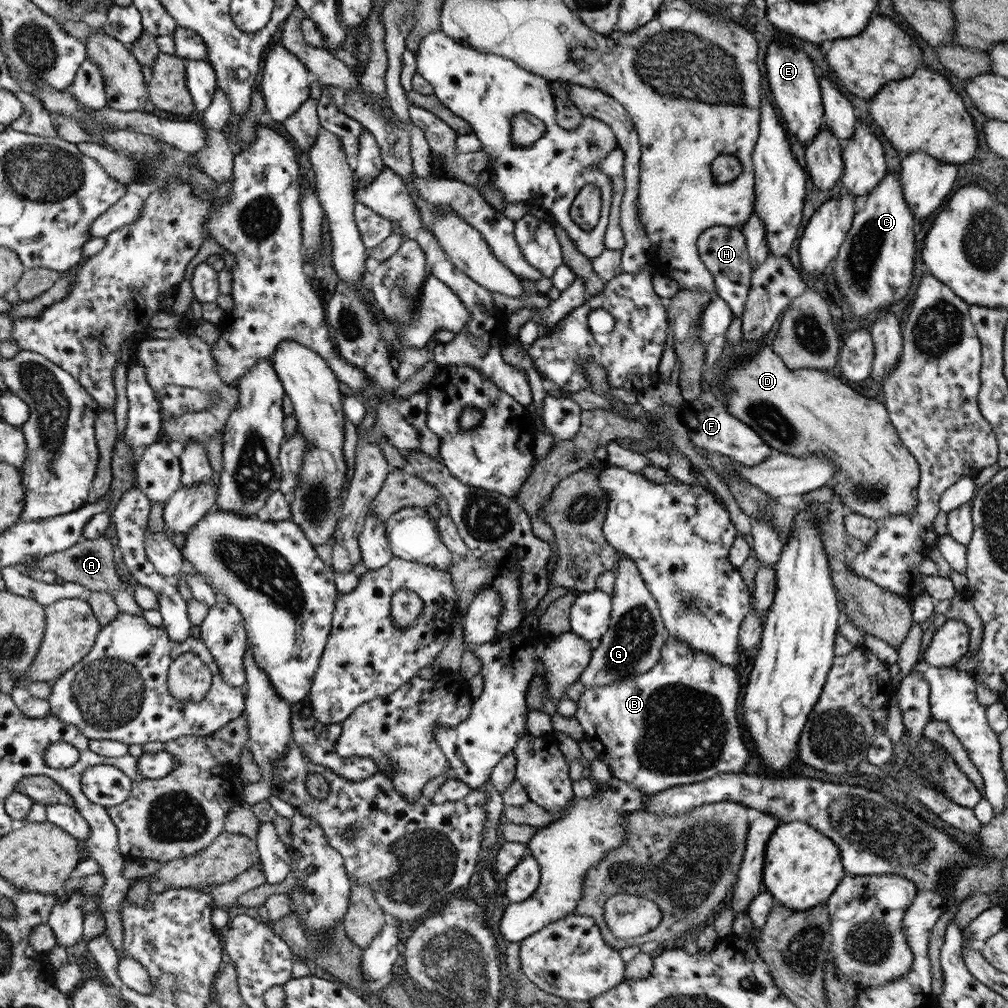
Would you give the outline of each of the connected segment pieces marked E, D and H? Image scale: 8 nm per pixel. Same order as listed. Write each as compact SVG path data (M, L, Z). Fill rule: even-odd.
M774 40L768 46L766 52L766 74L770 92L776 101L776 106L780 110L786 124L788 133L796 135L802 144L807 144L814 140L816 133L824 127L824 106L821 97L819 77L814 73L814 64L808 54L801 50L788 46L782 46L780 40Z
M771 345L762 346L760 350L746 356L738 356L734 350L732 362L728 362L724 372L720 372L720 380L724 394L722 398L726 400L725 409L755 430L772 452L792 455L794 458L808 458L814 453L818 458L820 454L824 454L838 466L836 475L829 484L835 490L832 502L843 502L849 512L862 514L876 522L879 519L914 513L920 468L892 426L886 405L878 399L852 389L841 381L836 372L818 369L790 370Z
M711 226L700 235L697 247L704 266L714 277L718 300L726 302L733 318L742 316L751 287L752 273L747 240L742 230L729 226Z

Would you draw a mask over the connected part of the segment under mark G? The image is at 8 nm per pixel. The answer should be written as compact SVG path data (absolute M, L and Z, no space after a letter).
M626 556L619 560L612 594L611 623L592 651L591 661L580 675L585 687L608 686L629 676L641 676L657 665L661 648L669 638L660 610L645 585L637 564Z

